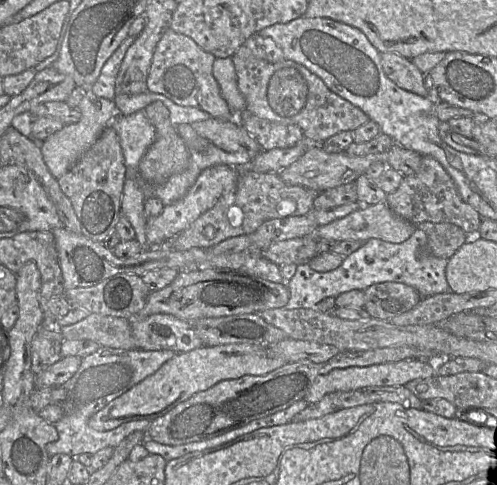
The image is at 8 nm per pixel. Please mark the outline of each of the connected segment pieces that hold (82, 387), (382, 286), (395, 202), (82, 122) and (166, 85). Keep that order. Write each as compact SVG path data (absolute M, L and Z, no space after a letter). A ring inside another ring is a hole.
M100 347L94 353L82 358L75 374L63 384L66 399L63 403L63 416L53 425L58 432L58 440L46 445L50 457L67 454L72 457L83 453L95 454L106 447L116 448L123 439L135 431L146 431L150 422L147 420L127 422L119 427L101 432L88 424L89 419L136 384L154 374L176 353L171 350L144 351L140 349L123 350Z
M383 282L364 290L364 313L372 319L389 321L420 303L421 295L411 286L398 282Z
M430 156L421 158L419 170L413 175L404 176L399 187L387 194L385 203L392 212L415 226L423 222L451 223L467 235L475 235L480 225L481 216L462 200L450 175Z
M89 88L86 89L77 108L81 112L81 118L78 122L65 125L40 143L43 160L50 173L57 180L96 142L103 130L110 125L117 115L114 99L98 97Z
M168 28L154 50L146 80L147 91L162 94L180 106L201 109L212 118L234 119L234 113L222 97L213 77L215 59L214 55L201 49L191 38Z

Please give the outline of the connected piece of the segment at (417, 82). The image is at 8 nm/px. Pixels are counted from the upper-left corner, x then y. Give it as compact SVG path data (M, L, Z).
M380 53L381 65L386 76L400 88L428 98L423 73L407 58L396 53Z

